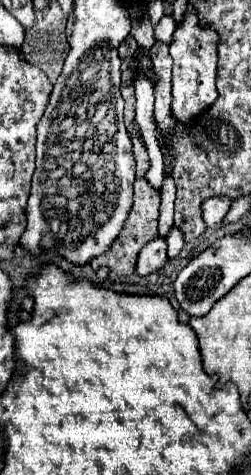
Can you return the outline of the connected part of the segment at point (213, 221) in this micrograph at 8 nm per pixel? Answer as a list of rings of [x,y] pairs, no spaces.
[[[213,196],[213,198],[207,198],[203,204],[201,204],[201,214],[203,214],[203,220],[209,228],[215,228],[221,224],[221,220],[225,218],[227,210],[231,206],[231,200],[227,196]]]

